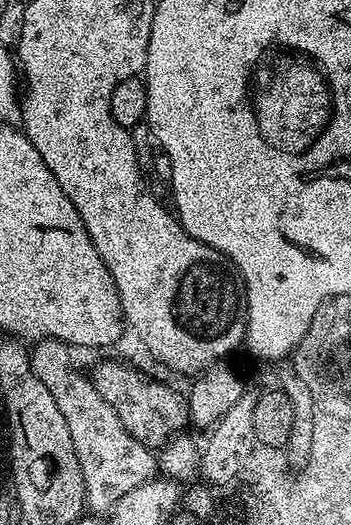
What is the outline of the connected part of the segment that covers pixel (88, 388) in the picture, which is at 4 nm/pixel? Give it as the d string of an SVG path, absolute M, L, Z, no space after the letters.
M46 337L34 347L37 348L32 348L29 356L31 369L35 377L47 385L51 397L55 397L55 405L59 405L59 413L63 413L71 429L71 445L75 445L79 467L83 469L88 506L111 509L125 493L131 493L131 489L143 485L158 474L158 456L144 443L131 437L131 433L127 433L115 409L111 409L111 405L107 405L107 401L103 401L95 389L92 378L88 374L73 371L74 352L70 344L64 343L62 339Z

